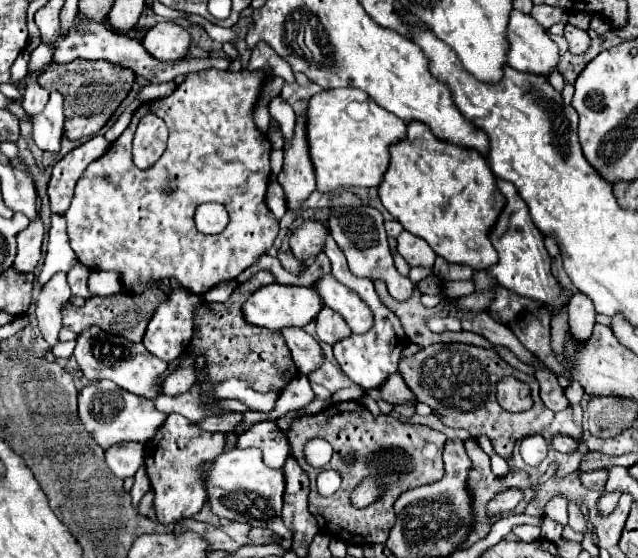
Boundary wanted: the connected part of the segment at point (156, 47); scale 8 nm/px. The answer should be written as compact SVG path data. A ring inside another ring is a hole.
M162 21L146 31L142 45L152 57L160 61L178 61L188 53L190 33L174 21Z

